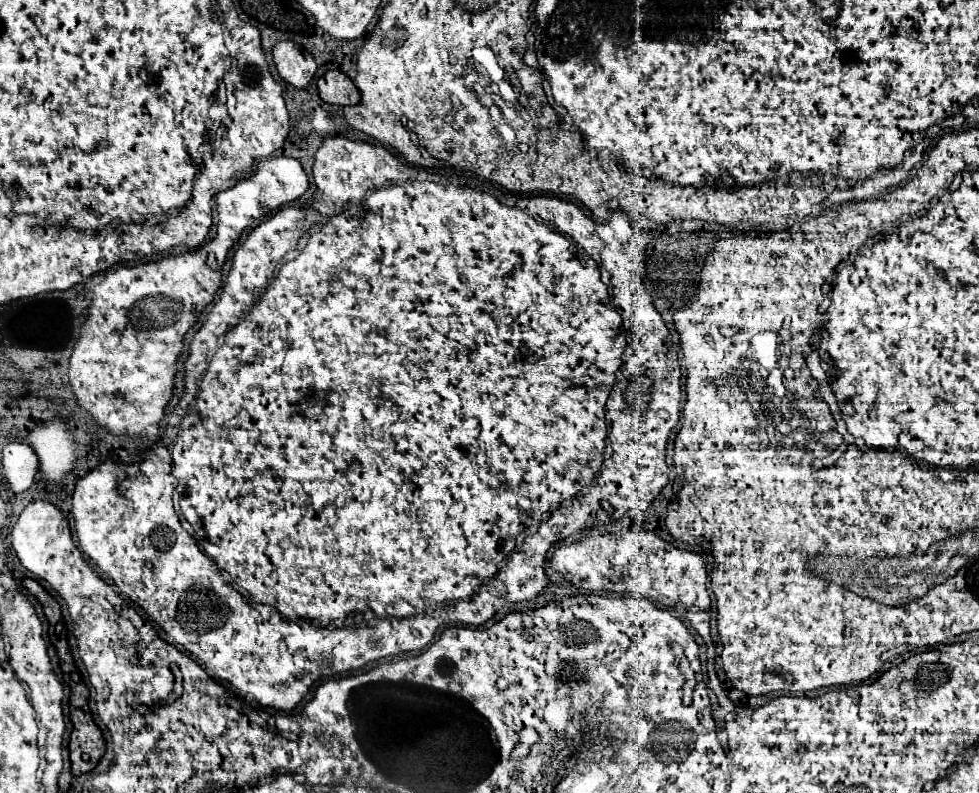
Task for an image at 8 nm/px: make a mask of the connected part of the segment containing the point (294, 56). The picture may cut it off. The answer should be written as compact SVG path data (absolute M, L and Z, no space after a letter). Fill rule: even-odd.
M279 41L273 47L273 61L281 79L297 89L307 89L317 71L315 59L293 41Z

